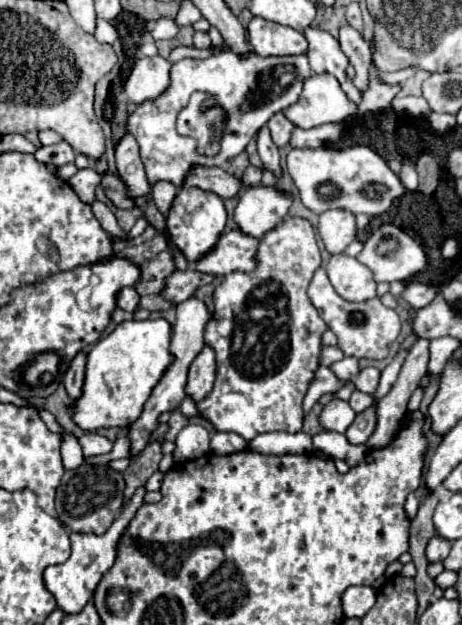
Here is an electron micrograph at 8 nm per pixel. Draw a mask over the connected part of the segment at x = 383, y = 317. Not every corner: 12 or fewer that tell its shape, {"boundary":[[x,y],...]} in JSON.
{"boundary":[[324,269],[308,297],[348,357],[386,359],[402,323],[378,297],[344,301]]}

